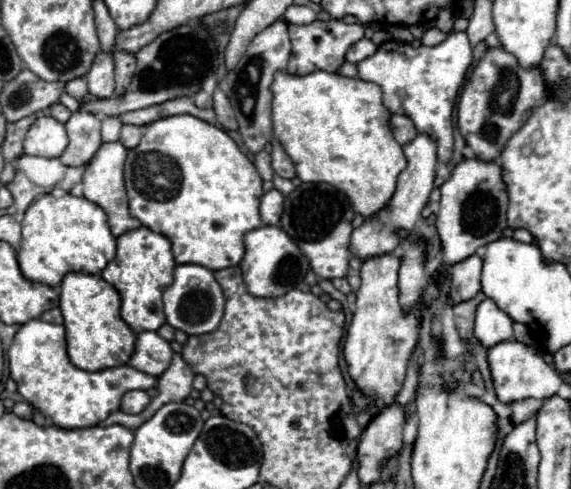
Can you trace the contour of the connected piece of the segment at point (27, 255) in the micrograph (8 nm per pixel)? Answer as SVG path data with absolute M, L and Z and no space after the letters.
M69 192L61 198L43 194L27 208L21 228L23 240L17 250L17 260L23 276L31 282L57 286L67 272L101 274L117 252L105 212L87 198L77 198Z

